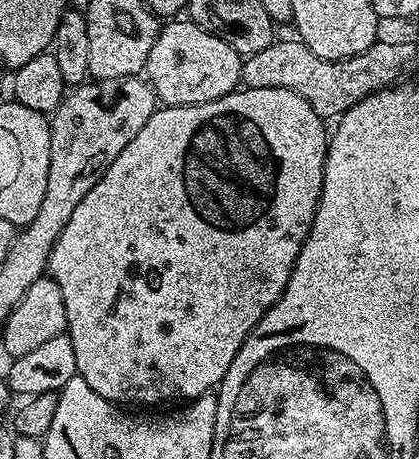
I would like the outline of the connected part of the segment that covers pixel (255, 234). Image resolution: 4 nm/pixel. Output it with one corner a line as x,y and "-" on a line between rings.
245,87
244,89
232,91
230,95
219,97
215,101
207,101
190,107
162,106
153,112
153,116
149,118
147,125
143,125
143,129
139,129
139,133
135,133
131,145
127,145
123,149
123,153
119,153
119,157
115,157
113,164
102,173
97,184
87,193
87,197
83,197
83,201
79,201
79,205
75,205
75,211
71,213
71,219
67,221
67,225
63,225
63,229
53,246
53,251
49,255
47,271
57,282
60,291
63,293
63,305
67,309
65,329
71,337
71,346
75,349
77,374
83,377
83,381
87,381
87,385
91,385
91,389
95,389
95,393
99,393
104,399
112,399
118,405
129,405
125,403
165,403
168,399
192,401
200,395
210,394
220,384
221,379
231,365
231,361
235,361
235,353
239,353
239,349
246,337
251,333
251,329
255,329
255,325
265,316
267,309
271,309
271,305
275,305
275,301
279,301
279,297
285,291
287,281
291,277
291,269
299,257
299,249
303,249
303,245
307,241
307,233
311,229
319,205
319,197
323,189
326,146
326,120
320,119
315,113
315,109
311,109
311,105
307,105
307,101
303,101
303,97
299,97
299,93
287,89
251,89

